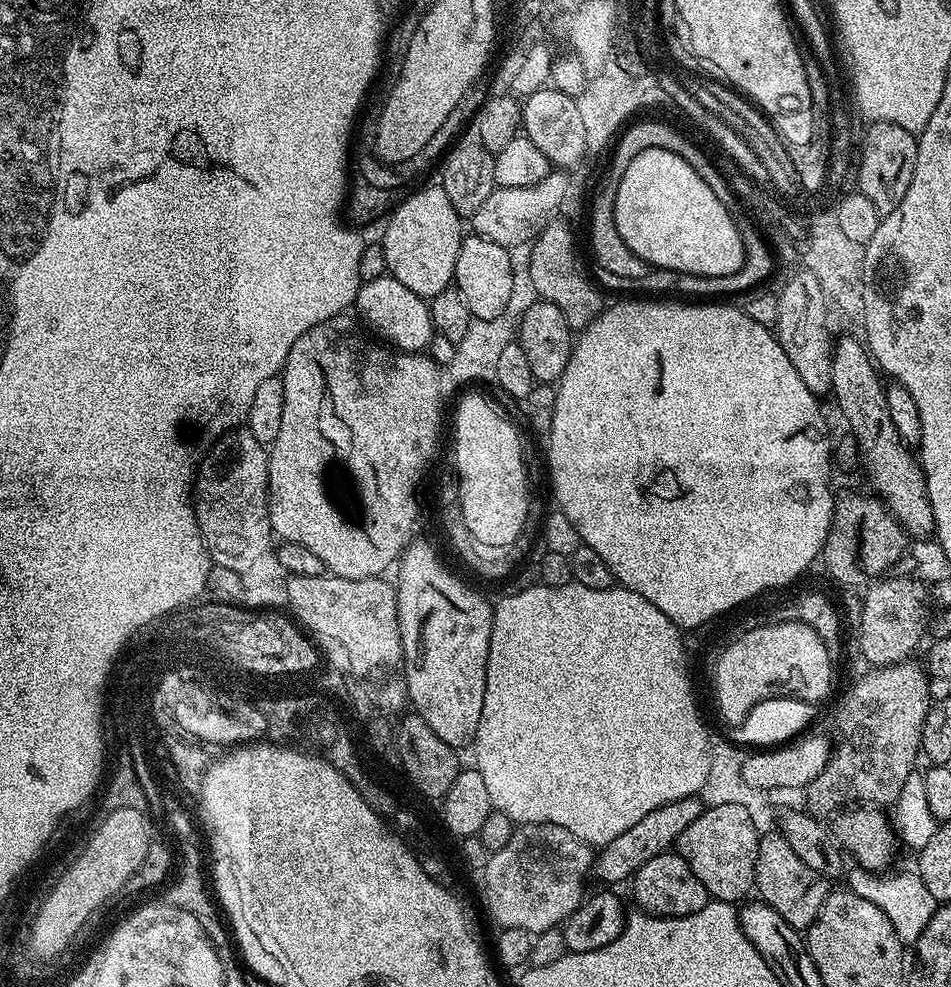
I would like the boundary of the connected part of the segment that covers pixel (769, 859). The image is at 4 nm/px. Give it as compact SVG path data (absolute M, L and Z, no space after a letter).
M779 830L765 831L760 837L758 862L756 863L755 891L759 899L770 905L791 928L807 930L818 918L830 891L829 881L818 870L810 870L786 842L784 833Z

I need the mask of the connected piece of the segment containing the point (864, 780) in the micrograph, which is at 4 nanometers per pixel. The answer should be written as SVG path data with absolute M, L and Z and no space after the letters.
M911 659L902 660L899 664L886 664L883 666L872 666L867 670L865 676L860 676L852 684L852 689L844 696L844 701L840 704L840 709L836 712L836 740L834 736L834 747L831 749L828 765L822 770L822 774L818 774L818 778L813 780L810 785L810 793L812 792L812 800L816 804L821 804L824 808L836 808L839 804L848 804L851 800L860 800L864 806L884 806L880 804L895 805L898 794L902 790L903 783L906 778L910 778L910 774L917 767L916 756L921 755L920 743L922 742L922 726L926 722L926 714L928 708L932 705L934 696L933 693L928 693L928 684L930 685L930 677L923 667L920 668L916 664L912 664Z

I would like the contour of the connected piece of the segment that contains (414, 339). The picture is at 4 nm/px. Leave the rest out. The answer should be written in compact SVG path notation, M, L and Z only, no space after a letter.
M391 274L379 276L376 279L363 281L356 295L354 305L358 310L359 319L363 325L374 332L379 339L386 341L395 349L405 352L421 353L425 351L432 341L434 329L432 327L432 316L429 314L427 301L412 290L407 289L393 278Z

